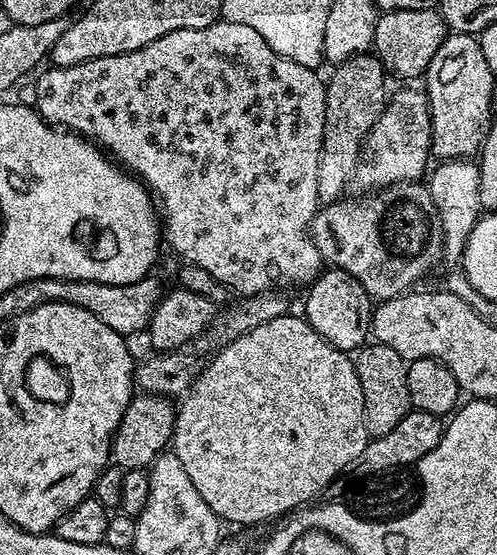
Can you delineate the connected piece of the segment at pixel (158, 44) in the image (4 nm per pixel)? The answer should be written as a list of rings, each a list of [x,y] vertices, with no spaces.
[[[221,19],[210,27],[170,31],[170,35],[162,35],[162,39],[154,39],[154,43],[138,51],[90,59],[86,63],[78,63],[65,69],[45,68],[36,81],[34,108],[48,124],[78,133],[103,147],[132,176],[140,178],[148,186],[148,191],[158,202],[158,209],[162,214],[163,240],[167,248],[169,245],[177,253],[175,256],[181,262],[202,267],[233,294],[259,295],[288,291],[284,289],[291,285],[307,287],[320,276],[326,265],[322,255],[314,247],[310,232],[316,210],[322,205],[318,195],[318,159],[326,123],[326,81],[318,74],[320,73],[316,69],[304,67],[272,50],[266,39],[252,27]]]

